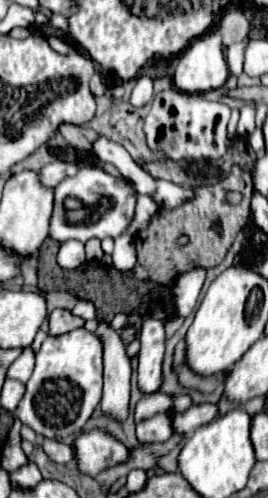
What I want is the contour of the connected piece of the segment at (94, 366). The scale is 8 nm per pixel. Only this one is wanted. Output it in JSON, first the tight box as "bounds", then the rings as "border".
{"bounds":[16,329,102,439],"border":[[[76,329],[60,337],[48,335],[36,353],[36,367],[26,383],[26,395],[16,417],[46,439],[64,439],[78,433],[102,397],[102,347],[94,333]]]}

